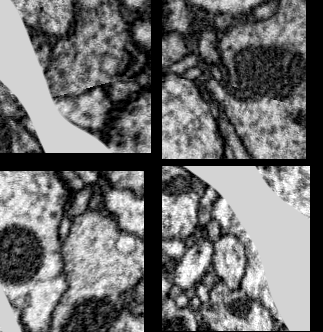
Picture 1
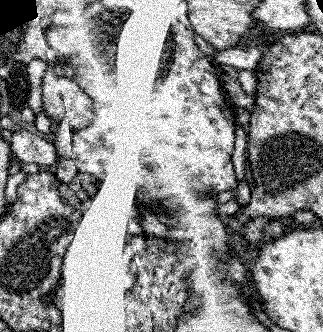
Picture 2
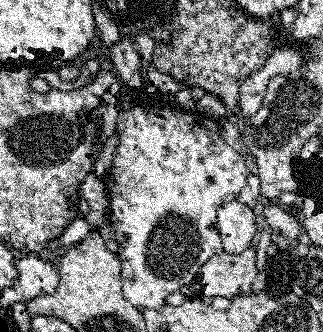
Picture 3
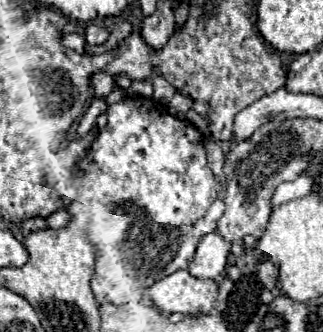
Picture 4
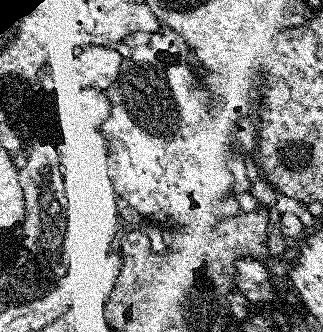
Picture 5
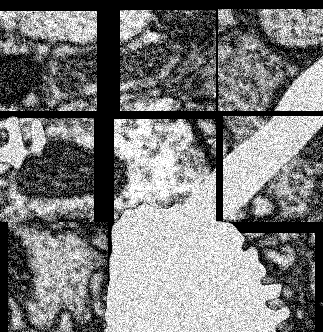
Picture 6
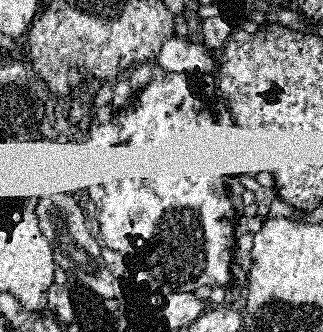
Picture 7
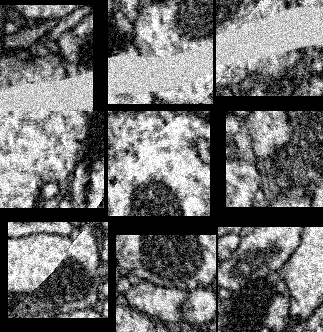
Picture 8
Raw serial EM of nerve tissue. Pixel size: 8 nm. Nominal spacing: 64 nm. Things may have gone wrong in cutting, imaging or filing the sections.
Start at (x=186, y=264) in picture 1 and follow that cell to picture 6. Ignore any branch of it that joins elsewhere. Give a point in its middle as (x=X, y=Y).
(x=10, y=44)

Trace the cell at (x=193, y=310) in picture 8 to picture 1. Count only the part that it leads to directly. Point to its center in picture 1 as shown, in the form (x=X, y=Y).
(x=228, y=259)

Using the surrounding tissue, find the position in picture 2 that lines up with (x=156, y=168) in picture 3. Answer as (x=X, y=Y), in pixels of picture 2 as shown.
(x=188, y=131)

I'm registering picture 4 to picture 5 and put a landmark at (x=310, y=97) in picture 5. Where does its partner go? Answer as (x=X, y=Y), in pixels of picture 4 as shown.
(x=14, y=143)

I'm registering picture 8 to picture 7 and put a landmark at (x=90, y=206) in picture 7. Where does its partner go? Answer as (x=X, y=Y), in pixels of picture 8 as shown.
(x=261, y=182)

